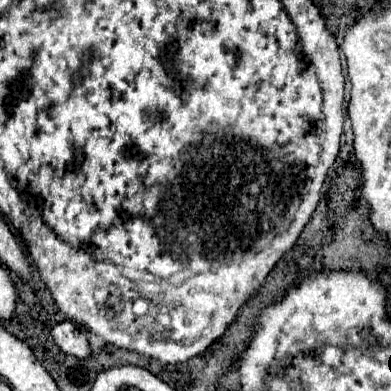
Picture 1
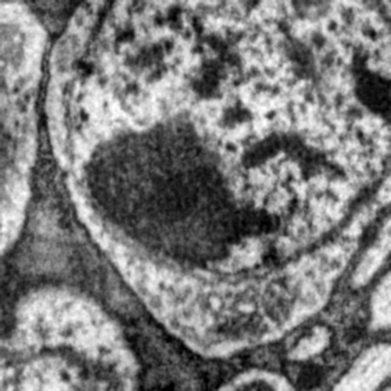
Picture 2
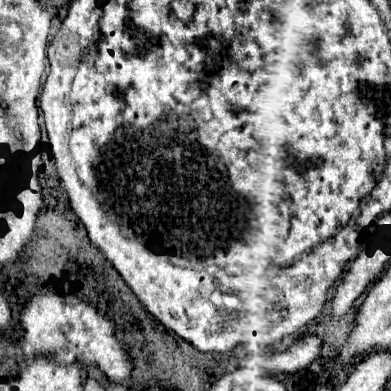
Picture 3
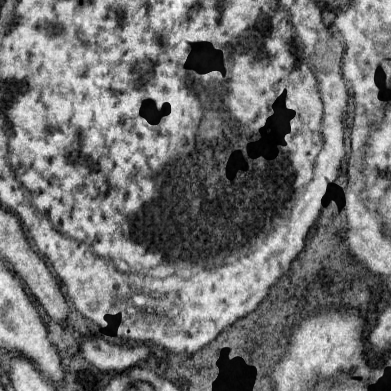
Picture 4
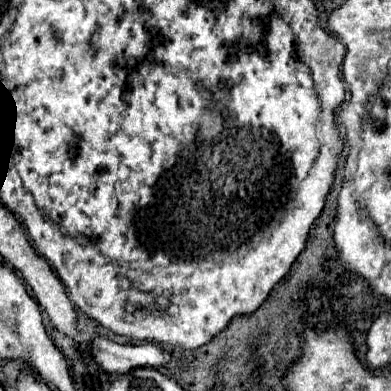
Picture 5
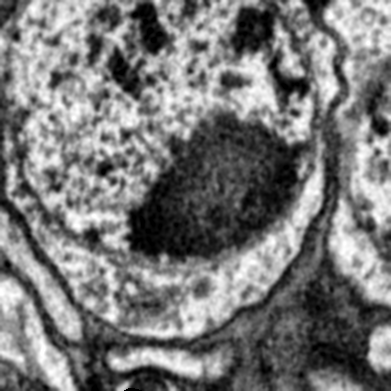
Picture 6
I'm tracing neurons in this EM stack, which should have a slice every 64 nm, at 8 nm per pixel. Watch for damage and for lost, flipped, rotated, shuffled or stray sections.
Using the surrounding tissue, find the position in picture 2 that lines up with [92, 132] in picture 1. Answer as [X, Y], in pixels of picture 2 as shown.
[298, 132]

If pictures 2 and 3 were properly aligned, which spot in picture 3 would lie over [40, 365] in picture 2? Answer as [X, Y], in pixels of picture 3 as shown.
[41, 360]

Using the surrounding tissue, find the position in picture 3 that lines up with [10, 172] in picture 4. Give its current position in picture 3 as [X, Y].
[379, 177]

